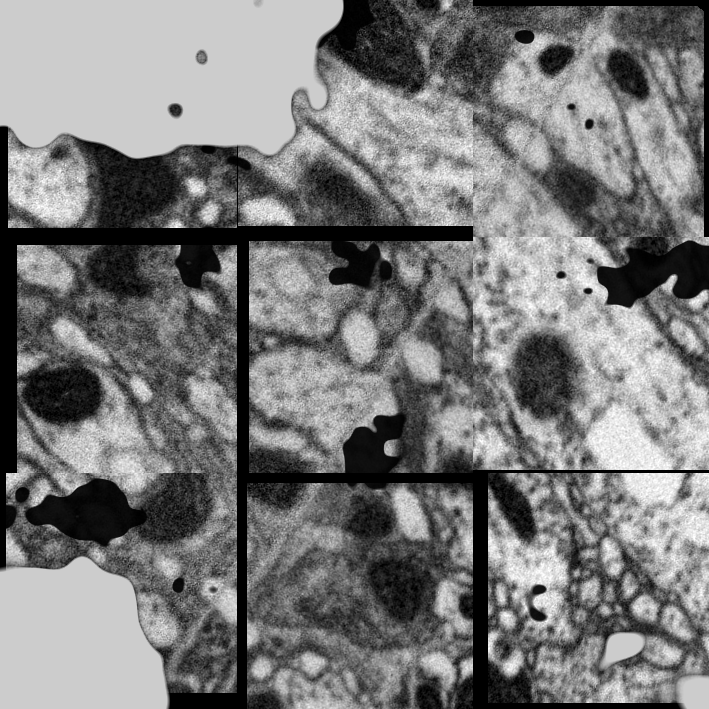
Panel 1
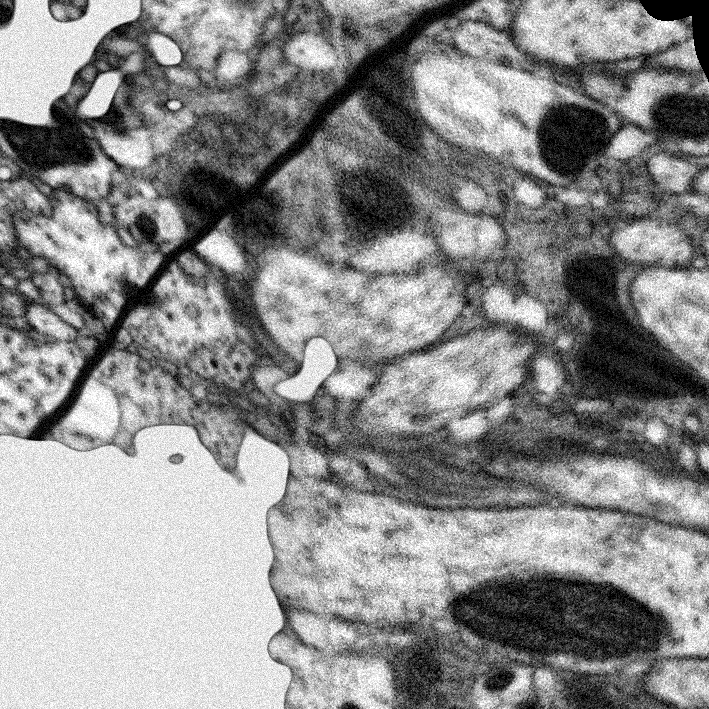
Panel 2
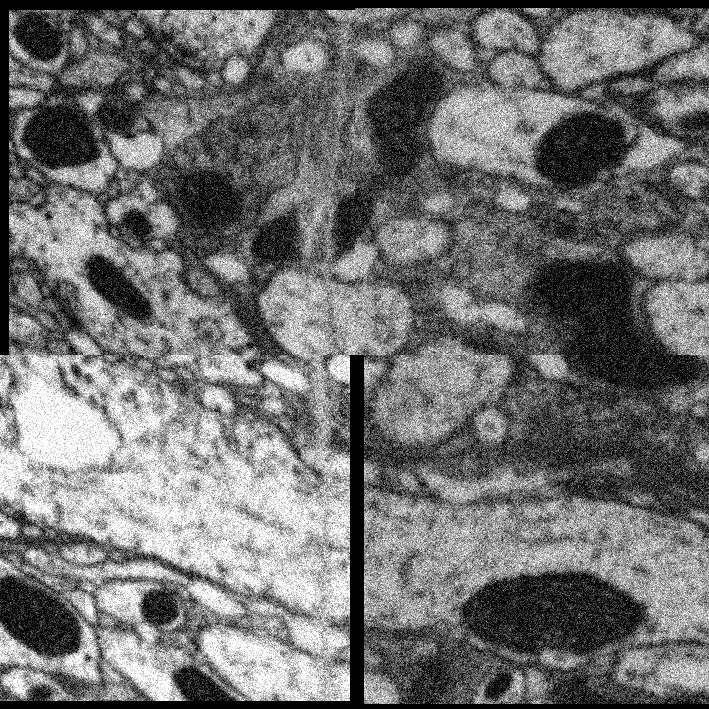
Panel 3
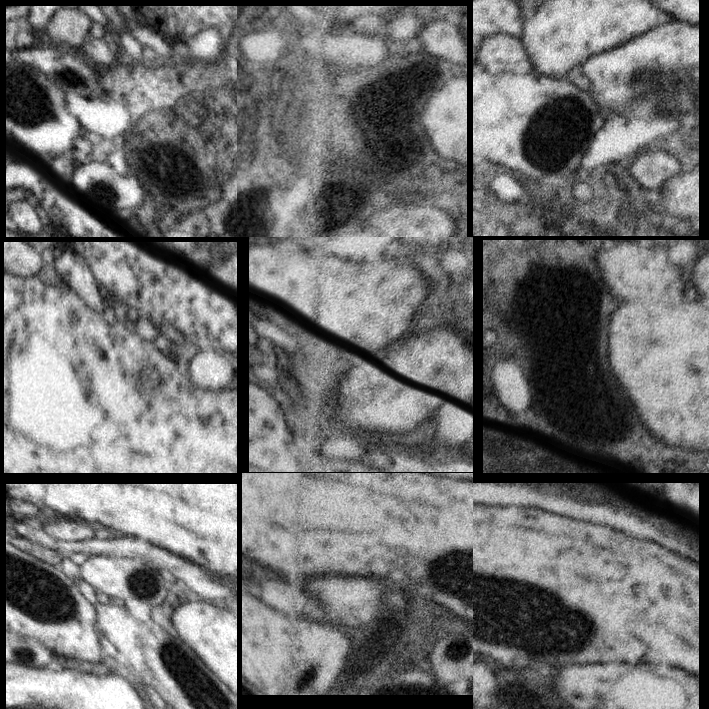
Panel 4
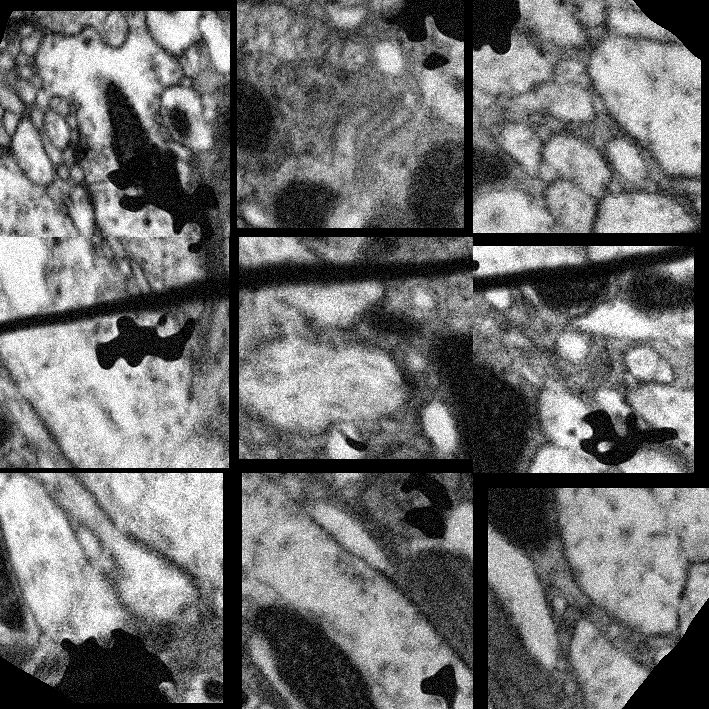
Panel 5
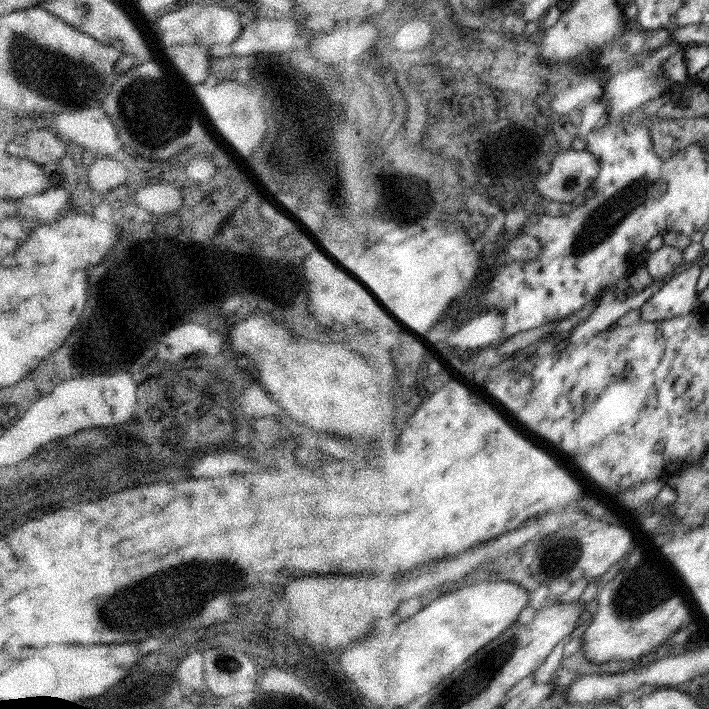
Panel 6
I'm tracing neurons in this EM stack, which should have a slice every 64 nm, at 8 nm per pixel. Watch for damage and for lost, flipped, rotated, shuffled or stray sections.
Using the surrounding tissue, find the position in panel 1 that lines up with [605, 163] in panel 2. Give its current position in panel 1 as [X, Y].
[52, 359]

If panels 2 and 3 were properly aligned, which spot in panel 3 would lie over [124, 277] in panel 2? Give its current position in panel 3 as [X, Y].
[109, 268]

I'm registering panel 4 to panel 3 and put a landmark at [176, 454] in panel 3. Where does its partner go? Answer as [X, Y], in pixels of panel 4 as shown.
[161, 431]

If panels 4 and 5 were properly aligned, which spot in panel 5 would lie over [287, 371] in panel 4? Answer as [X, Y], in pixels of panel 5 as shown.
[210, 323]

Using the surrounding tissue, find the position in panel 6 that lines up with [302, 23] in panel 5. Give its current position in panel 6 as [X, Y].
[498, 49]

